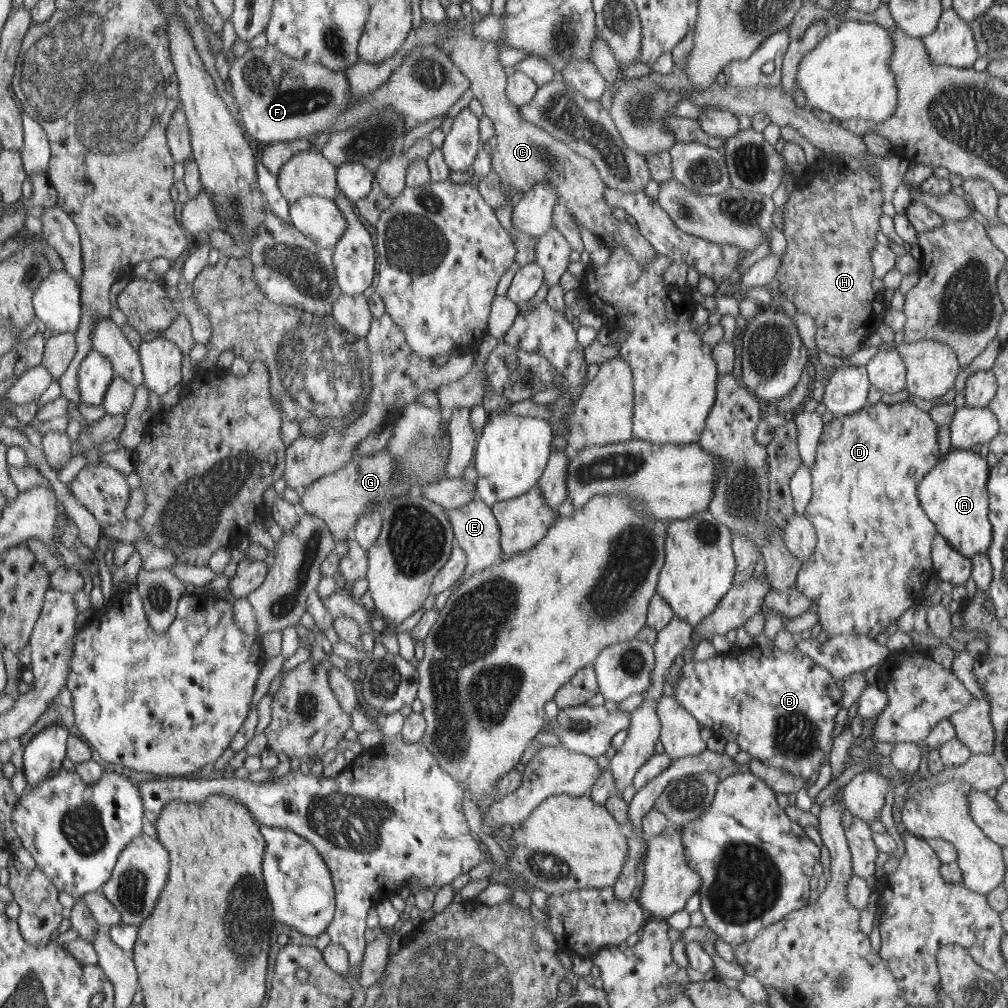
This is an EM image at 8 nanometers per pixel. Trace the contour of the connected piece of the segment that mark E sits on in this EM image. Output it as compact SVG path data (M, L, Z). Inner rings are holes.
M472 500L469 504L459 508L446 510L449 520L451 520L454 543L464 550L467 555L466 565L459 578L458 586L470 578L473 574L489 568L492 564L500 561L500 531L496 517L492 514L491 508L481 500Z

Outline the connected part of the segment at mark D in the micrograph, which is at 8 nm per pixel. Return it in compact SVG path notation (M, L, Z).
M901 401L891 405L881 402L872 405L867 404L855 413L835 415L830 422L823 425L821 435L817 439L814 461L810 466L811 496L802 514L813 525L816 543L810 559L800 564L794 586L803 596L815 603L816 608L813 611L815 610L814 612L818 616L818 623L821 625L824 637L854 633L873 639L889 624L894 624L901 613L905 613L907 609L914 608L918 604L924 580L933 573L930 546L937 532L935 525L919 506L916 497L916 486L921 477L939 459L939 449L937 448L938 427L931 421L928 412L920 410L913 404Z

